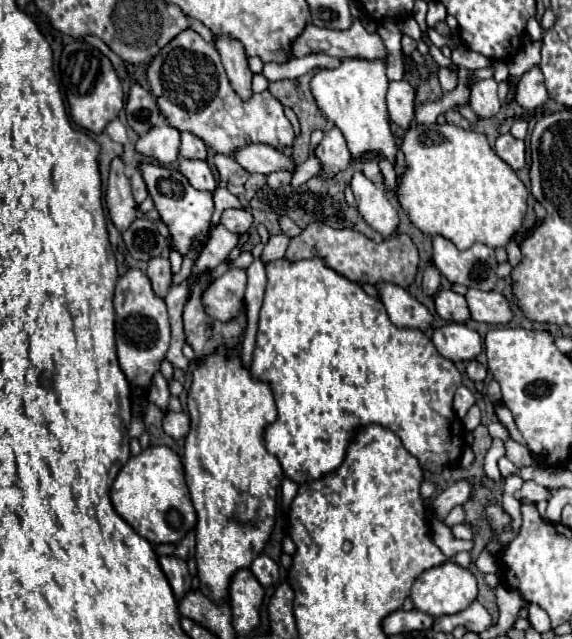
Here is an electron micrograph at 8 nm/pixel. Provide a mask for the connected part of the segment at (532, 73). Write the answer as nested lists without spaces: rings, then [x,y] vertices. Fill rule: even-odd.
[[[538,66],[530,68],[520,78],[520,82],[516,86],[514,100],[526,110],[536,110],[548,100],[548,92],[546,92],[546,86],[544,86],[544,74],[540,72]]]

